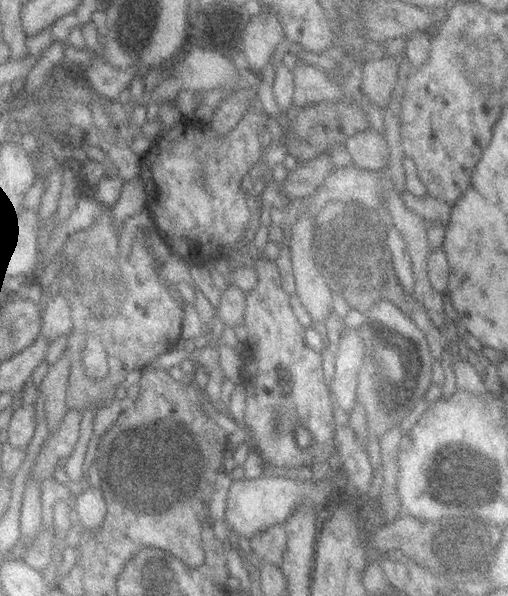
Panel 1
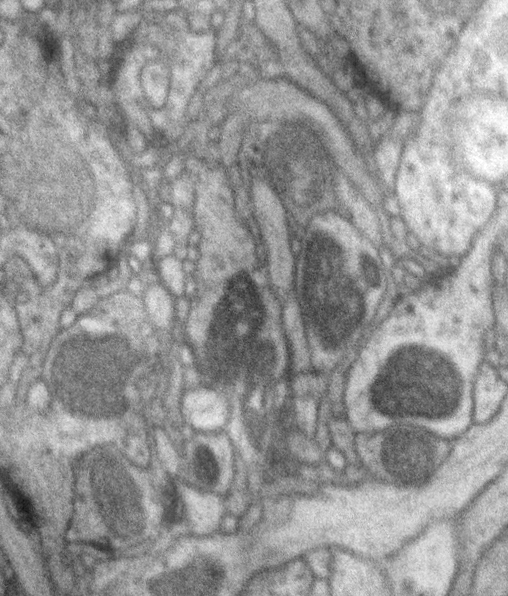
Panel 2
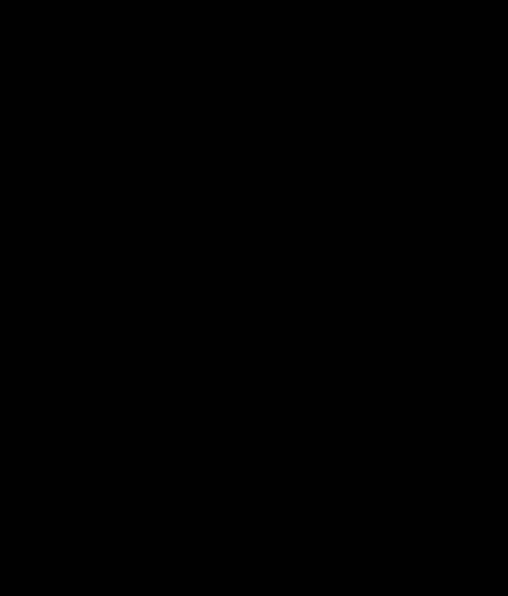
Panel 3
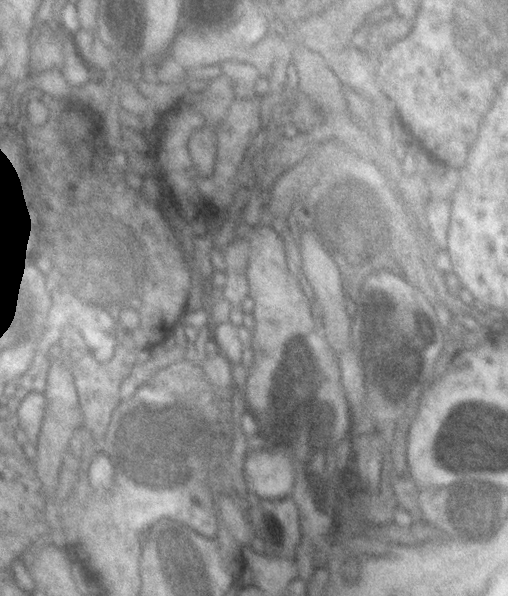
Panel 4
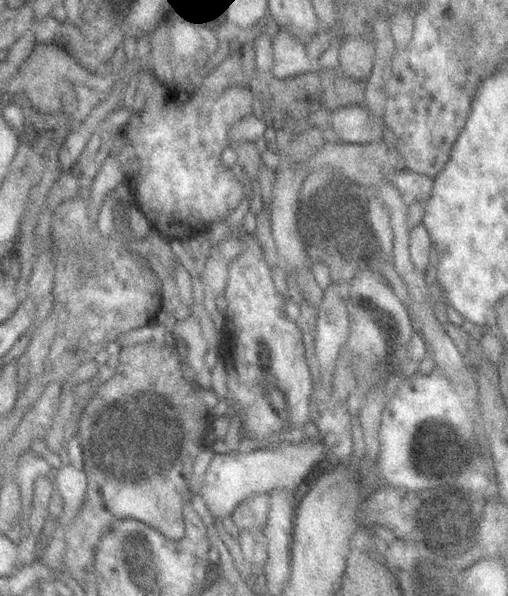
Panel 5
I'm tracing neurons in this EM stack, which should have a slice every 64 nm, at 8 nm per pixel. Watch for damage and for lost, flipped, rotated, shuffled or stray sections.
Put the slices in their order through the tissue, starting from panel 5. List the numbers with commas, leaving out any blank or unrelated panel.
5, 1, 4, 2

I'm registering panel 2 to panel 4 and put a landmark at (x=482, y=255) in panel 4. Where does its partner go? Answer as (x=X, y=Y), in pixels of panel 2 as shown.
(x=429, y=200)

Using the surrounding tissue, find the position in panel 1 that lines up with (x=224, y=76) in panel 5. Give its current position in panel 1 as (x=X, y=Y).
(x=242, y=103)

